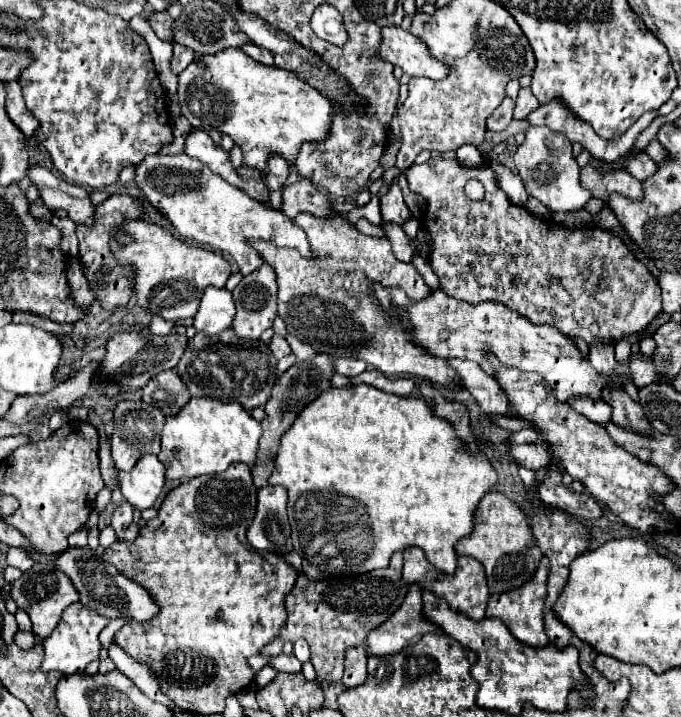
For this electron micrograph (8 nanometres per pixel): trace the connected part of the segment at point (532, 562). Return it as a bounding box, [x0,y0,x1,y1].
[457,493,543,593]

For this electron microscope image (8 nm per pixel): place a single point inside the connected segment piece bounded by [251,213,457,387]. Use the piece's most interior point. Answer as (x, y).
(325, 300)

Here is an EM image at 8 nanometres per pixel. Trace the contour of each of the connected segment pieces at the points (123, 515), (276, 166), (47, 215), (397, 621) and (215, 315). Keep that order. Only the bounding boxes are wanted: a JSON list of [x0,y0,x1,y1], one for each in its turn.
[[111,501,139,541],[263,155,289,209],[29,201,51,223],[369,583,439,655],[193,287,235,335]]

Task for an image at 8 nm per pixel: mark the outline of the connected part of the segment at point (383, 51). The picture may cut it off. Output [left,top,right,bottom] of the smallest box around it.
[377,25,447,79]

